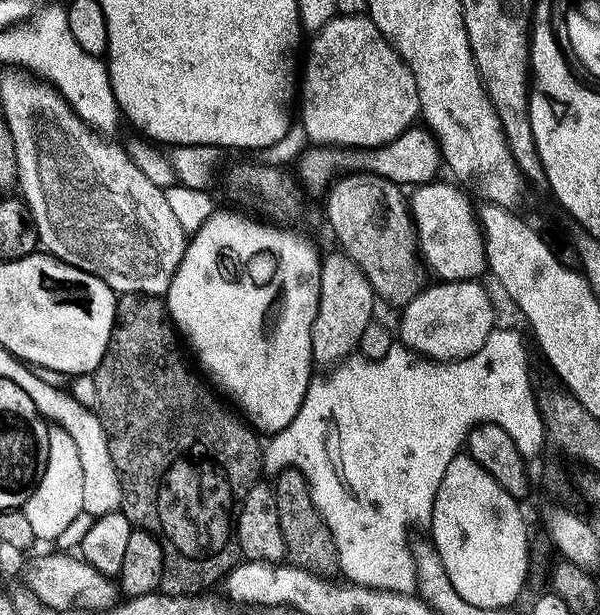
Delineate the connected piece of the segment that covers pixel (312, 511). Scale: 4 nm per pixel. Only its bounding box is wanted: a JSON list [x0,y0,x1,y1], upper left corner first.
[272,469,339,578]

